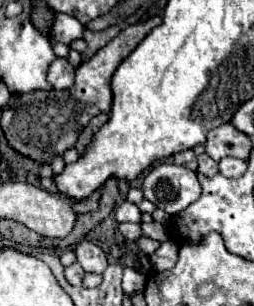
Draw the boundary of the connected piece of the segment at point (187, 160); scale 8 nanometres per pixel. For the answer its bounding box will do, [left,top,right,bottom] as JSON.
[173,149,197,171]

